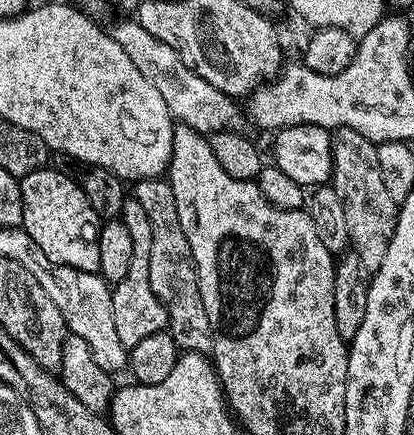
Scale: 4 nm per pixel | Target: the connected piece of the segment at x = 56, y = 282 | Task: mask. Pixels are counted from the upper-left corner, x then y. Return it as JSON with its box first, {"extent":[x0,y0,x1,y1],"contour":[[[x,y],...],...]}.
{"extent":[24,256,128,372],"contour":[[[41,256],[27,259],[24,265],[28,272],[32,272],[36,284],[44,288],[44,292],[54,290],[52,304],[56,304],[58,318],[71,335],[80,337],[88,344],[96,364],[109,372],[125,371],[128,366],[128,347],[120,344],[120,338],[116,336],[116,328],[112,325],[111,287],[103,282],[98,274],[80,272],[67,266],[52,268],[52,263]]]}

